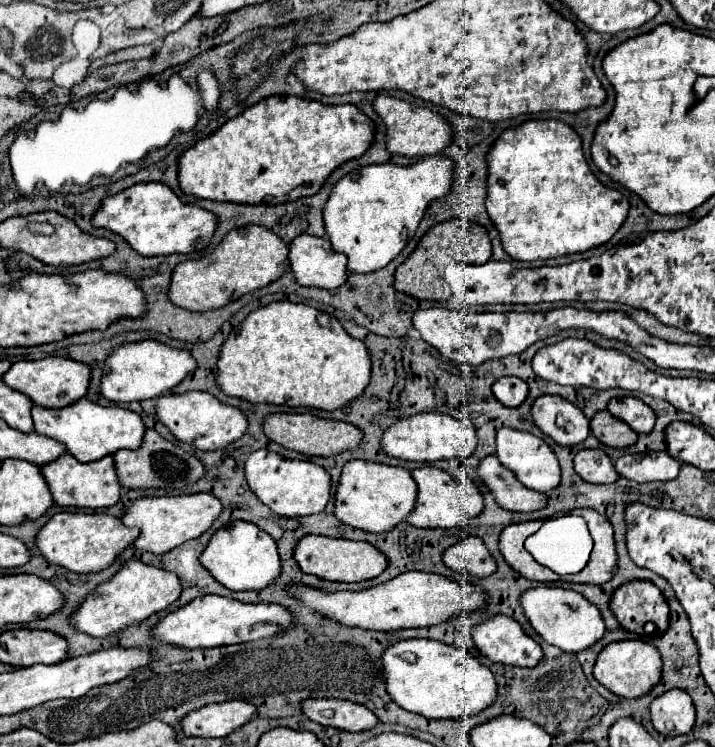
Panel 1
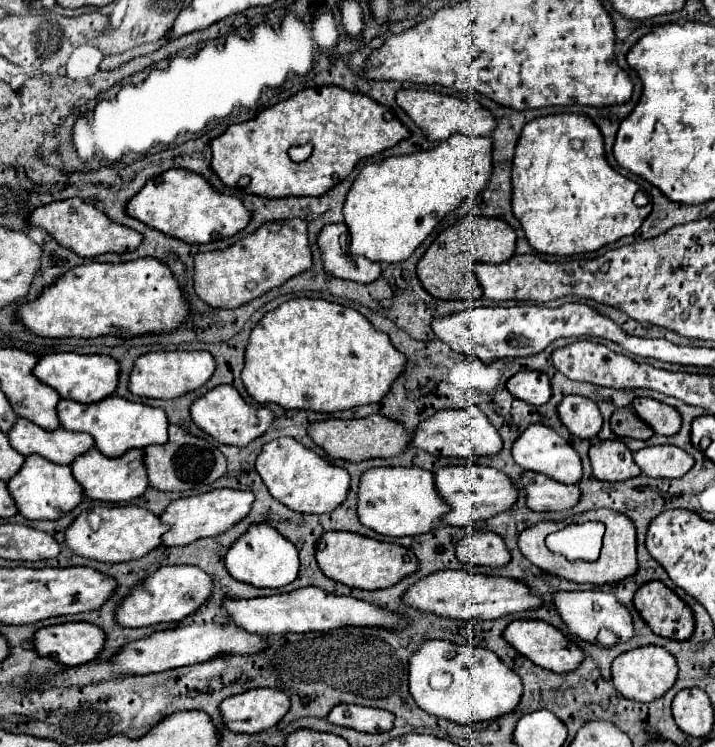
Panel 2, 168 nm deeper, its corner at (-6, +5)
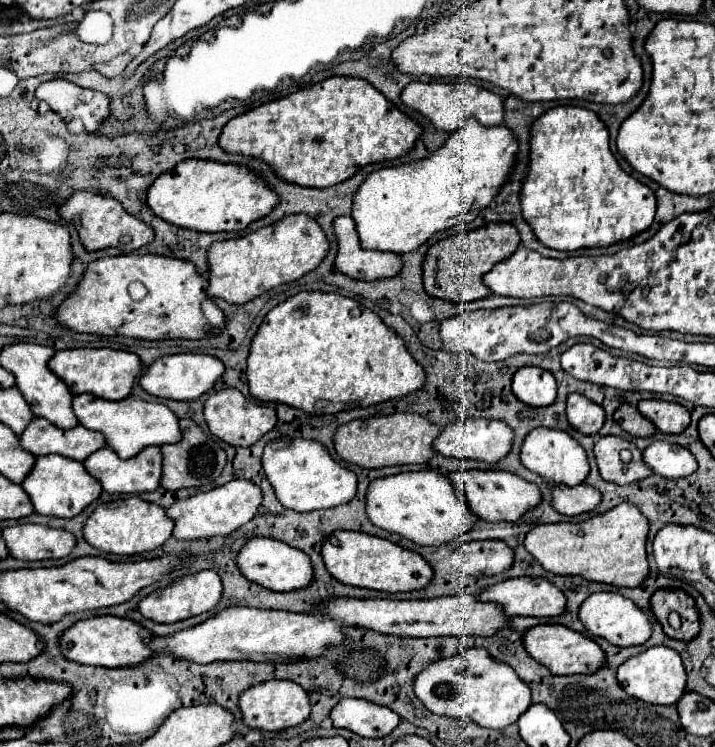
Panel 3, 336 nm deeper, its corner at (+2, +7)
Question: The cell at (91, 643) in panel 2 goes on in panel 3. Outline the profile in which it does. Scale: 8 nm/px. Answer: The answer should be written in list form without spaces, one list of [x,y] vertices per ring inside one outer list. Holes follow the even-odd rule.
[[[90,617],[72,625],[60,637],[60,649],[66,653],[70,661],[82,665],[102,665],[102,667],[124,667],[124,665],[140,665],[142,661],[152,659],[156,653],[150,653],[150,641],[154,635],[144,629],[140,623],[122,617]]]

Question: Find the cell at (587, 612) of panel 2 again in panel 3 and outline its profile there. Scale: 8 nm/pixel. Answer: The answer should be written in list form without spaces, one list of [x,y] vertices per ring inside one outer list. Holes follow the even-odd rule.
[[[592,593],[580,607],[580,621],[590,635],[604,637],[620,647],[644,645],[652,635],[652,621],[648,619],[648,615],[620,593]]]

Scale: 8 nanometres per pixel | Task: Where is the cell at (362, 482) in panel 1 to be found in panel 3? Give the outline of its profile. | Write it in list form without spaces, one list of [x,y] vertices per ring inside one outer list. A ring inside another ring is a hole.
[[[436,471],[398,473],[372,481],[366,495],[366,513],[374,525],[416,541],[418,545],[450,543],[474,529],[480,521],[470,511],[466,497],[454,489],[452,481]]]

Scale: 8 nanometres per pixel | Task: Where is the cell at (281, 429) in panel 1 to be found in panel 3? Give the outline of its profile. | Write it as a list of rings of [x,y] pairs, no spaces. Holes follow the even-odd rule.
[[[396,413],[386,417],[380,415],[370,419],[356,419],[338,427],[334,435],[334,445],[344,461],[356,463],[366,469],[380,469],[380,467],[394,467],[394,465],[426,463],[436,455],[432,443],[438,435],[440,435],[440,427],[430,423],[426,417],[416,413]]]

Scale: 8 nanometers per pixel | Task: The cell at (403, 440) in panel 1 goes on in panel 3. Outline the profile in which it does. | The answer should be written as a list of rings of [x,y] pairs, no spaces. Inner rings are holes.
[[[478,417],[478,419],[458,419],[458,421],[450,423],[448,427],[444,427],[440,437],[434,441],[434,449],[446,457],[478,459],[488,465],[494,465],[508,455],[508,451],[512,449],[512,443],[514,443],[512,427],[508,427],[504,421]]]

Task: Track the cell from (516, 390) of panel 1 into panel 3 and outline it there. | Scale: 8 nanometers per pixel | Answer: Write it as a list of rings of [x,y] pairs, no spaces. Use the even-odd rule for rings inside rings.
[[[522,367],[512,381],[514,395],[530,407],[548,407],[556,401],[556,379],[540,367]]]

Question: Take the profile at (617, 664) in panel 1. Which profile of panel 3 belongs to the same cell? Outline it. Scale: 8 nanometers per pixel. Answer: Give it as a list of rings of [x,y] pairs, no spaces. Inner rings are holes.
[[[650,647],[648,651],[622,663],[616,673],[622,689],[628,695],[652,705],[676,705],[686,693],[686,669],[680,655],[670,647]]]

